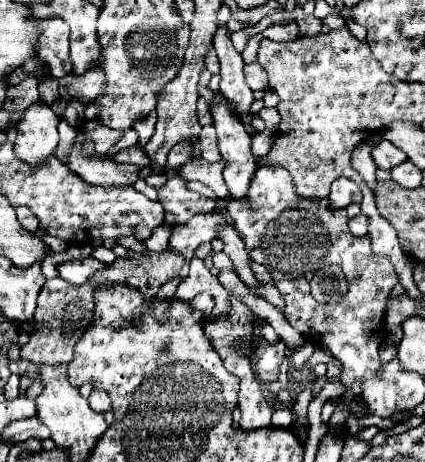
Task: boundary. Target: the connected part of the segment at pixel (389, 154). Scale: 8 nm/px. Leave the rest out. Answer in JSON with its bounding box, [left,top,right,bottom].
[371,140,407,170]

